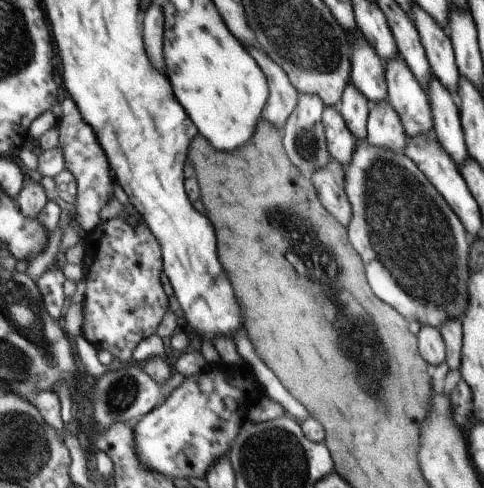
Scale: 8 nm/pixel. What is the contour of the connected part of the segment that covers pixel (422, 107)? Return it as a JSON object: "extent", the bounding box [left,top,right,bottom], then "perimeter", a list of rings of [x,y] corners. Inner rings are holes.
{"extent":[386,55,432,137],"perimeter":[[[397,55],[386,63],[387,101],[399,116],[407,137],[429,134],[432,119],[428,97],[408,68],[404,59]]]}

